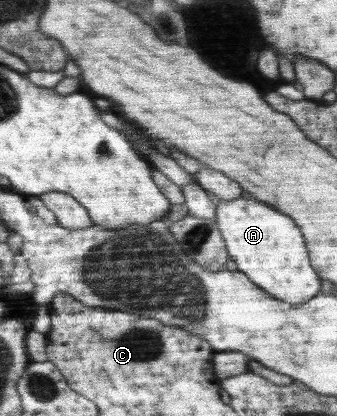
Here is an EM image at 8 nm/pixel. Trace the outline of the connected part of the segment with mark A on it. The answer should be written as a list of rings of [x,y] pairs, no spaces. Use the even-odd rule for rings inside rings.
[[[241,196],[235,200],[220,199],[215,219],[227,243],[228,256],[235,262],[237,270],[257,282],[257,286],[261,284],[263,290],[289,304],[307,302],[319,292],[321,279],[309,264],[301,230],[289,216],[263,202],[245,200]]]

